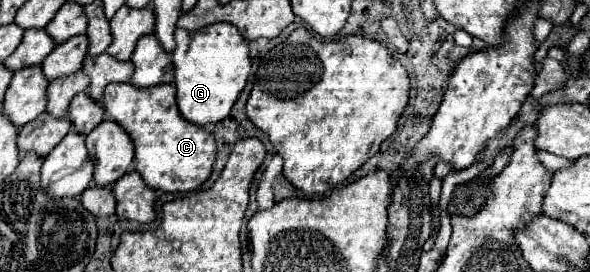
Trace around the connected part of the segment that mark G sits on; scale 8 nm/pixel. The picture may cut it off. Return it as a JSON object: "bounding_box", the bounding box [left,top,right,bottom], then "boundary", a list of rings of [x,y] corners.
{"bounding_box":[173,23,251,125],"boundary":[[[213,23],[199,31],[175,29],[175,41],[177,49],[173,51],[173,83],[177,87],[177,105],[183,119],[193,121],[195,125],[207,125],[225,119],[249,77],[251,61],[245,39],[233,25]]]}

